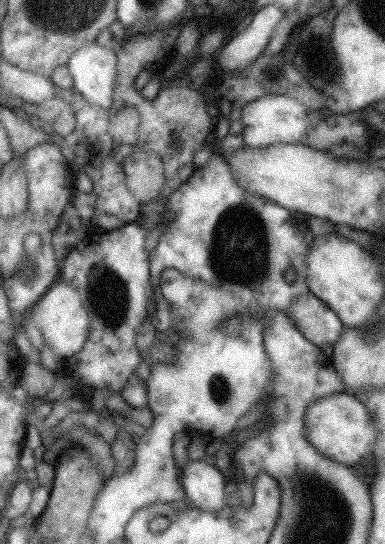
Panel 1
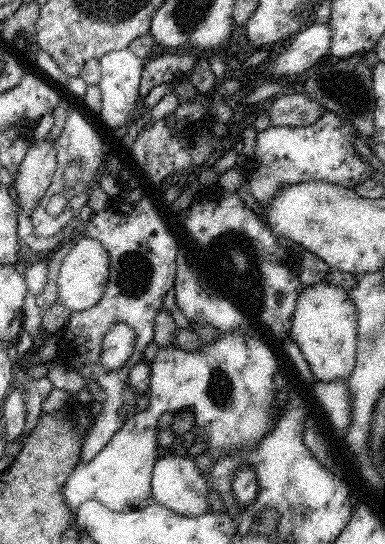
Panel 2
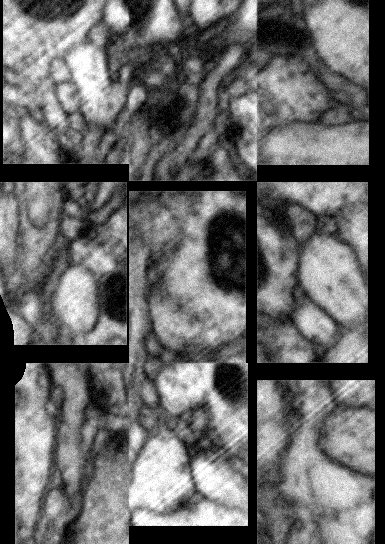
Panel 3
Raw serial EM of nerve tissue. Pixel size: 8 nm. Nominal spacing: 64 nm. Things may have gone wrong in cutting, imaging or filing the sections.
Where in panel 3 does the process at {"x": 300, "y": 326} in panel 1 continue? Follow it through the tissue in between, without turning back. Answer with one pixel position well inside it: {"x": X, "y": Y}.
{"x": 322, "y": 331}

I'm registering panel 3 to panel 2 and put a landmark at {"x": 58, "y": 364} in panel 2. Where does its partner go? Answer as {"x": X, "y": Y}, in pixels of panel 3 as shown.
{"x": 94, "y": 408}

